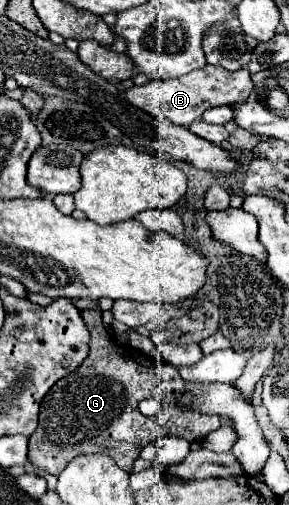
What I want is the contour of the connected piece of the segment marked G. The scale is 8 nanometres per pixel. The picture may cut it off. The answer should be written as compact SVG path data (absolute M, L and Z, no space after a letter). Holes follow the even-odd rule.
M82 310L82 318L92 336L90 354L78 366L78 370L56 382L42 400L40 422L36 432L30 436L28 448L28 460L36 468L58 474L70 460L86 452L82 442L88 442L92 444L90 448L108 452L122 470L130 472L134 460L146 444L162 436L180 436L188 438L190 442L198 442L204 440L206 434L222 426L218 416L194 414L176 408L176 394L182 392L184 382L182 378L178 378L178 370L174 366L166 364L162 358L146 358L134 348L128 348L128 352L126 348L120 348L114 336L104 328L100 310ZM152 396L162 400L162 410L154 416L142 416L138 410L138 402Z

